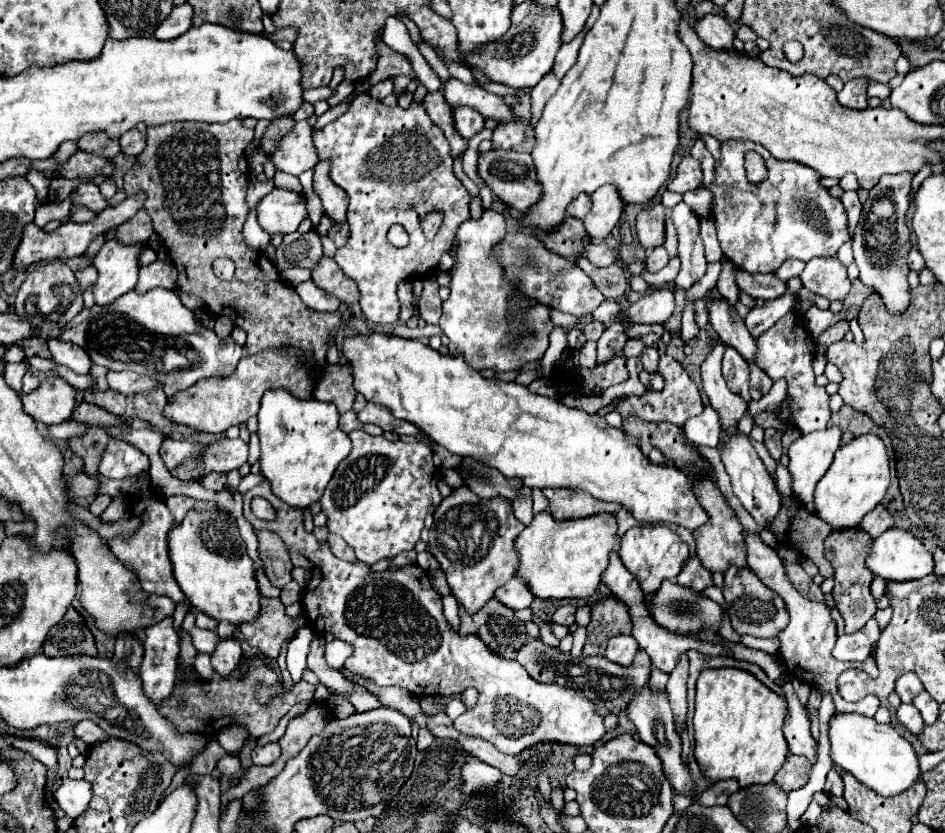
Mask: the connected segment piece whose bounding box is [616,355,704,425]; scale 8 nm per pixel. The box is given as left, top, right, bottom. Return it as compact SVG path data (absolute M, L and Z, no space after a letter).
M668 355L660 357L658 373L662 373L664 379L666 379L664 391L660 391L660 393L648 391L642 397L624 397L624 401L620 401L618 407L616 407L622 417L638 415L644 421L670 421L674 425L684 425L686 419L690 419L694 415L700 415L700 411L704 411L704 405L702 405L702 399L700 399L696 383L688 377L684 367L674 357L668 357Z

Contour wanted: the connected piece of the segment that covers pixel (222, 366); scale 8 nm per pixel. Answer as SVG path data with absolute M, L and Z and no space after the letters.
M150 289L144 295L130 291L108 307L82 309L68 321L56 339L80 345L92 359L112 371L136 371L148 375L164 389L170 399L177 388L188 388L204 378L228 377L236 371L242 357L242 347L232 339L220 339L204 327L190 309L182 305L178 295L170 289Z

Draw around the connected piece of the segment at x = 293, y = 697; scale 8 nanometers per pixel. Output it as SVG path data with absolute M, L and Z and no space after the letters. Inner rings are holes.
M250 659L250 669L244 679L240 679L240 669L236 669L228 679L220 679L220 675L214 675L212 681L202 681L198 675L190 683L176 683L176 689L172 693L172 699L168 703L160 703L158 711L168 717L180 733L196 731L196 733L208 733L214 735L220 729L228 725L244 725L254 737L268 735L276 729L278 721L300 701L308 701L314 697L316 687L306 683L304 679L294 687L292 693L288 693L284 699L276 699L276 703L268 703L268 707L260 707L254 701L254 689L256 683L278 683L276 673L268 669L260 659ZM184 699L184 707L180 709L178 703Z

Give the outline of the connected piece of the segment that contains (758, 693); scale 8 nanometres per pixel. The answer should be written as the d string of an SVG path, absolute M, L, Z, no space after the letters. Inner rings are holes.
M712 669L704 671L696 683L696 713L694 713L694 757L700 765L704 777L710 779L710 785L736 779L740 787L750 787L754 783L770 783L774 775L784 765L788 745L784 743L782 723L786 715L786 703L766 685L762 685L754 675L740 669Z

